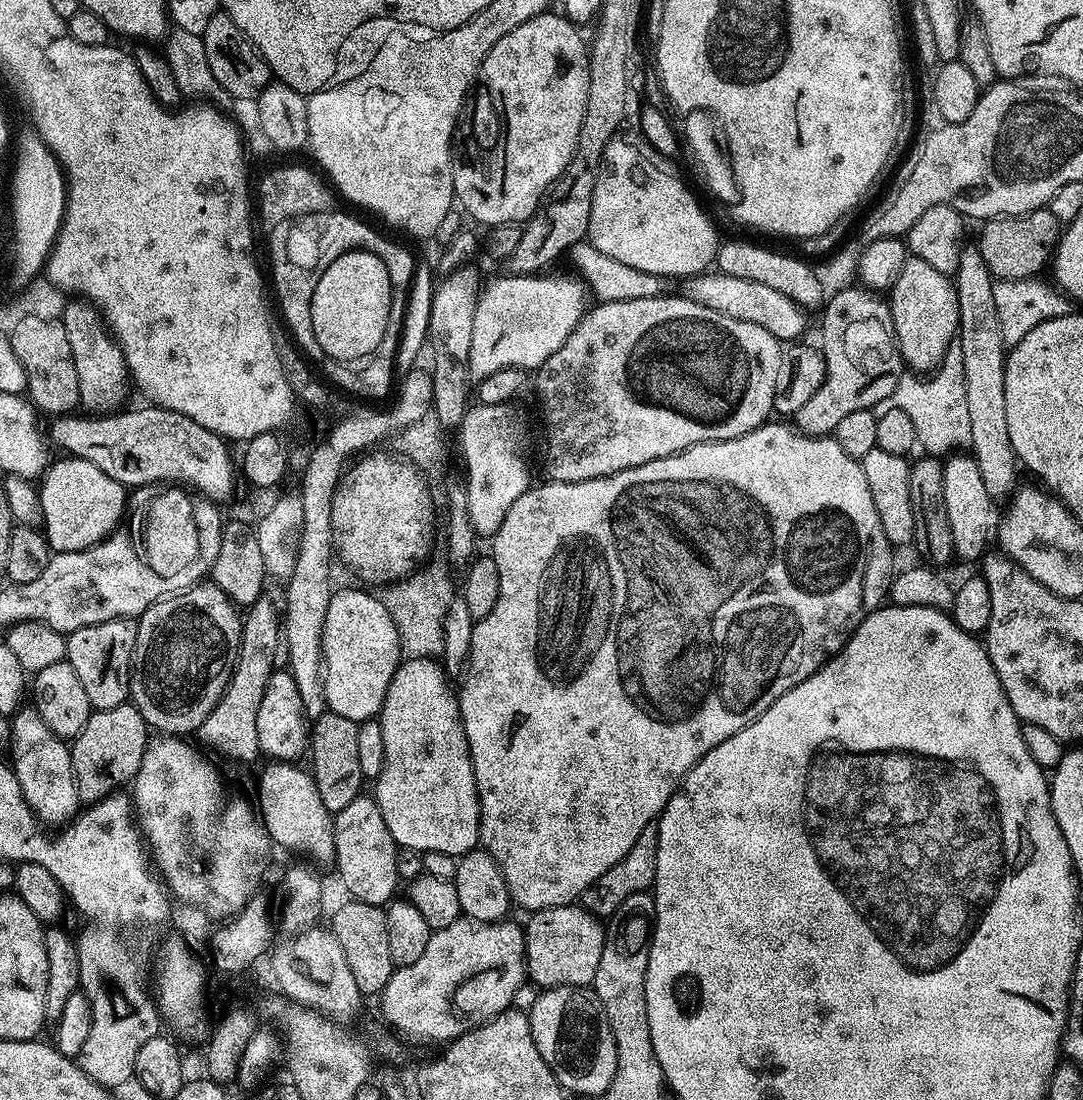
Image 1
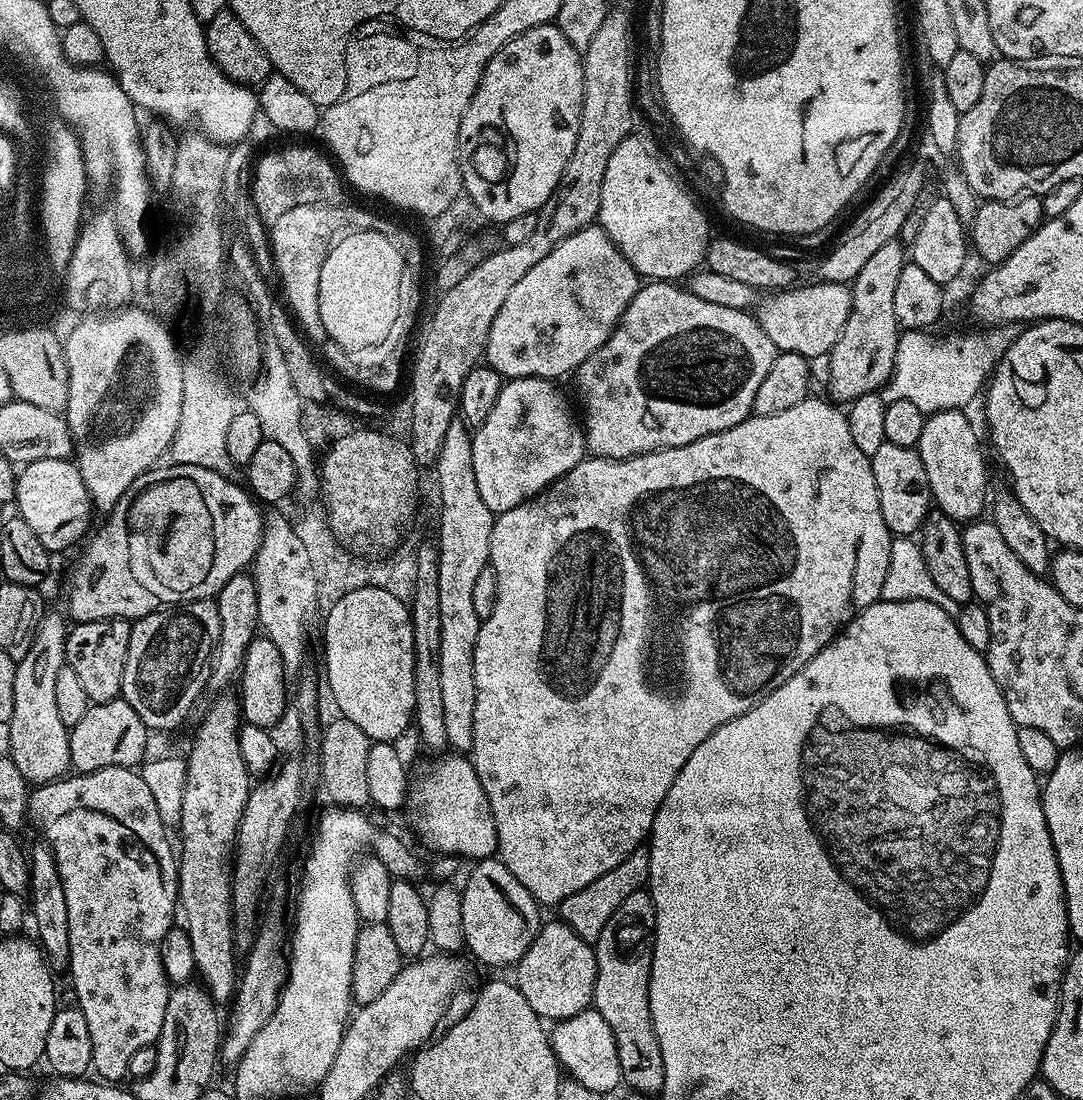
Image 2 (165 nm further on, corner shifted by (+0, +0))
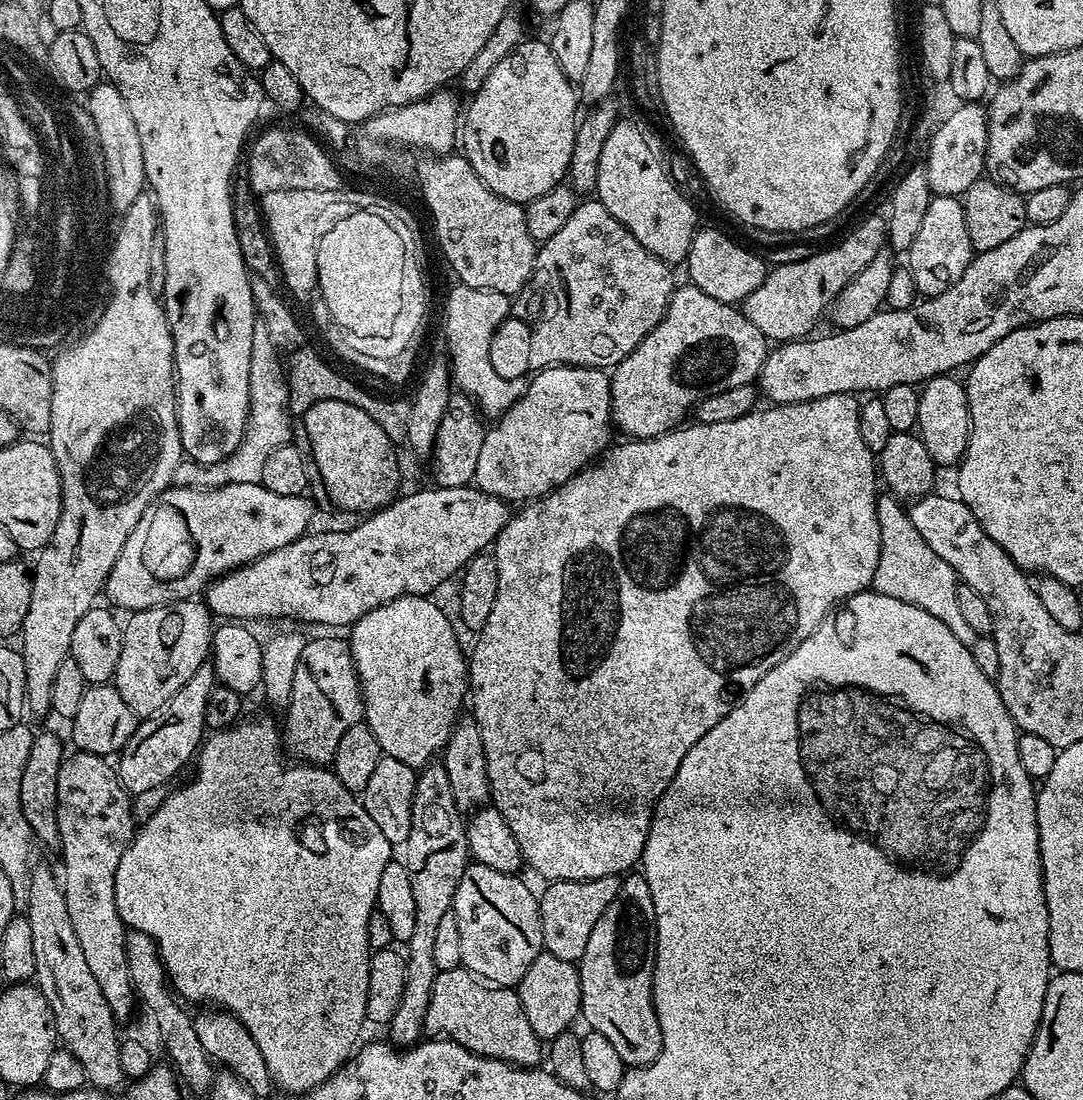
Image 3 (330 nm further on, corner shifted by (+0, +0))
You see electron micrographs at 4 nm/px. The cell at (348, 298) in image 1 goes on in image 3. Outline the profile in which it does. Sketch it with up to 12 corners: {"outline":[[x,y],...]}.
{"outline":[[364,211],[318,246],[319,299],[356,334],[396,317],[404,250]]}

